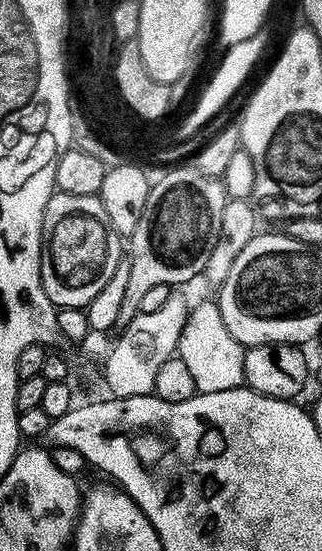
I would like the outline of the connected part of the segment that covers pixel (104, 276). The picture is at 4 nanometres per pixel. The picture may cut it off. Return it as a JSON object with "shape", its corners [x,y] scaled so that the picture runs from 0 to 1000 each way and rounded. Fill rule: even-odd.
{"shape":[[[168,348],[134,385],[127,416],[127,521],[180,559],[248,563],[320,530],[332,508],[382,474],[382,432],[339,412],[311,358]]]}

